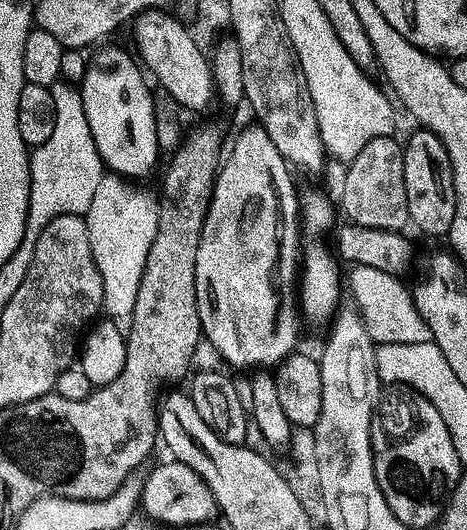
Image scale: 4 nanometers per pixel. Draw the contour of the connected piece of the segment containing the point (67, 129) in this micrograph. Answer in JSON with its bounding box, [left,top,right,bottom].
[29,81,105,233]

